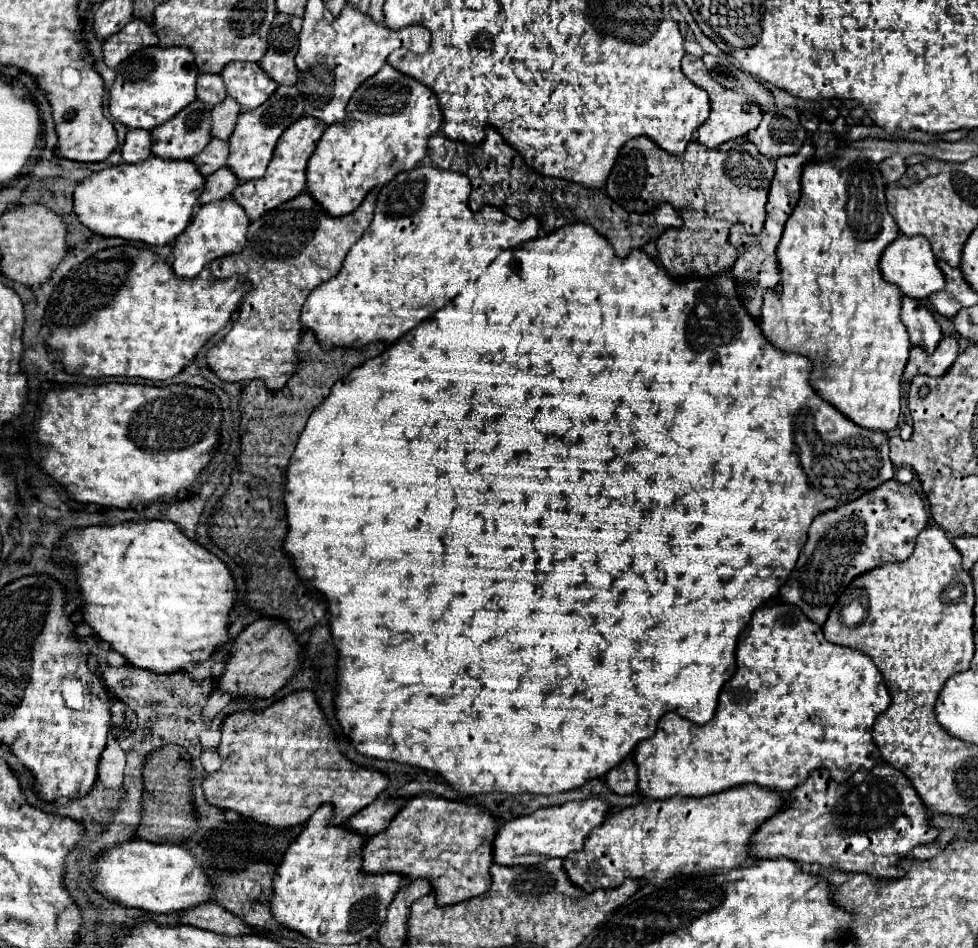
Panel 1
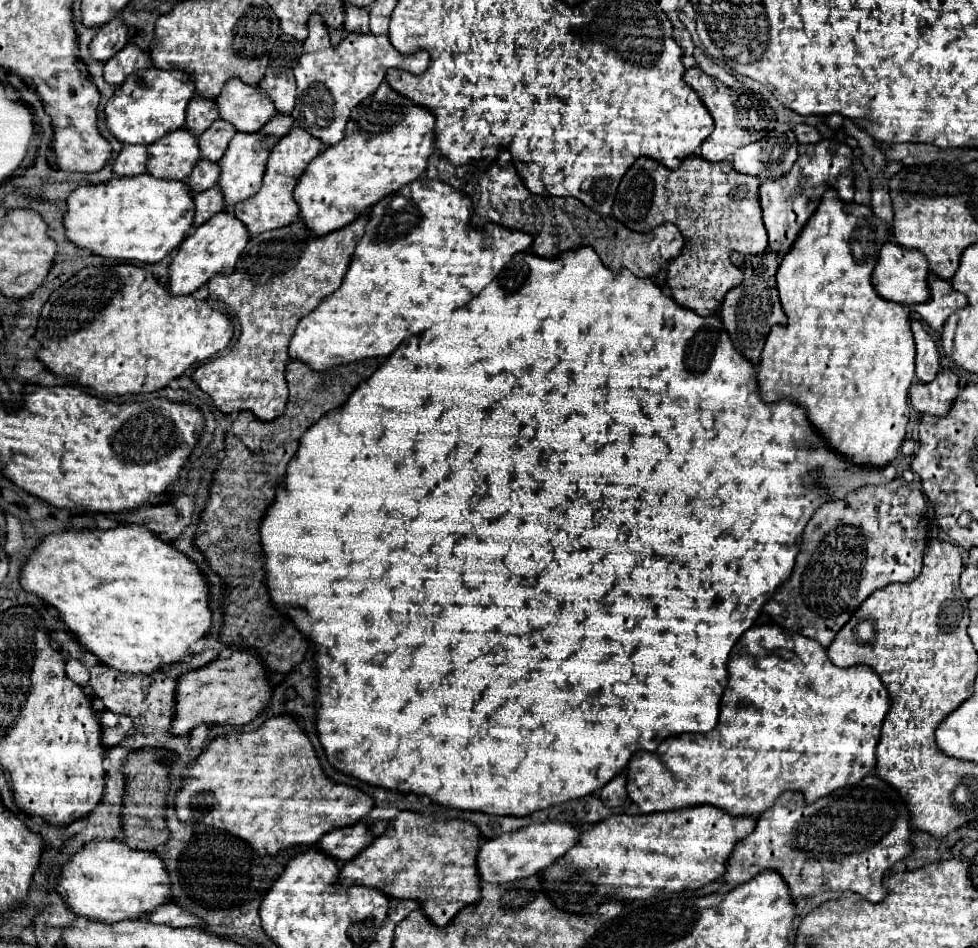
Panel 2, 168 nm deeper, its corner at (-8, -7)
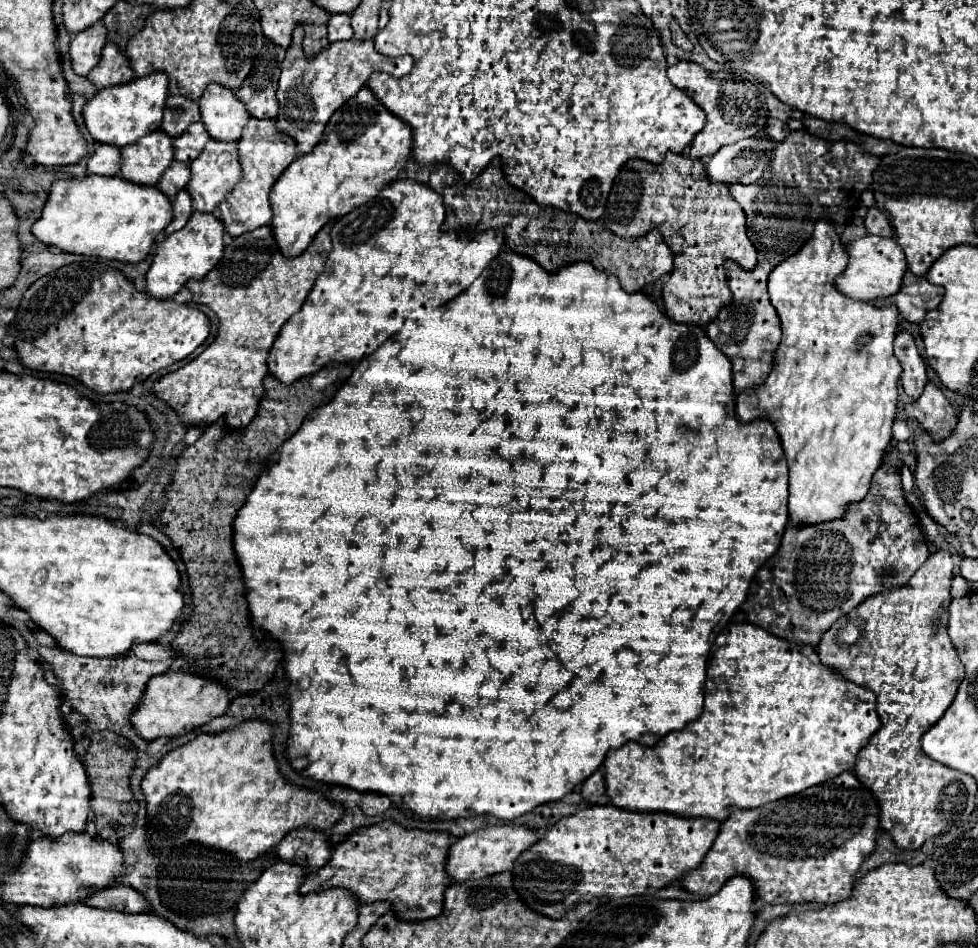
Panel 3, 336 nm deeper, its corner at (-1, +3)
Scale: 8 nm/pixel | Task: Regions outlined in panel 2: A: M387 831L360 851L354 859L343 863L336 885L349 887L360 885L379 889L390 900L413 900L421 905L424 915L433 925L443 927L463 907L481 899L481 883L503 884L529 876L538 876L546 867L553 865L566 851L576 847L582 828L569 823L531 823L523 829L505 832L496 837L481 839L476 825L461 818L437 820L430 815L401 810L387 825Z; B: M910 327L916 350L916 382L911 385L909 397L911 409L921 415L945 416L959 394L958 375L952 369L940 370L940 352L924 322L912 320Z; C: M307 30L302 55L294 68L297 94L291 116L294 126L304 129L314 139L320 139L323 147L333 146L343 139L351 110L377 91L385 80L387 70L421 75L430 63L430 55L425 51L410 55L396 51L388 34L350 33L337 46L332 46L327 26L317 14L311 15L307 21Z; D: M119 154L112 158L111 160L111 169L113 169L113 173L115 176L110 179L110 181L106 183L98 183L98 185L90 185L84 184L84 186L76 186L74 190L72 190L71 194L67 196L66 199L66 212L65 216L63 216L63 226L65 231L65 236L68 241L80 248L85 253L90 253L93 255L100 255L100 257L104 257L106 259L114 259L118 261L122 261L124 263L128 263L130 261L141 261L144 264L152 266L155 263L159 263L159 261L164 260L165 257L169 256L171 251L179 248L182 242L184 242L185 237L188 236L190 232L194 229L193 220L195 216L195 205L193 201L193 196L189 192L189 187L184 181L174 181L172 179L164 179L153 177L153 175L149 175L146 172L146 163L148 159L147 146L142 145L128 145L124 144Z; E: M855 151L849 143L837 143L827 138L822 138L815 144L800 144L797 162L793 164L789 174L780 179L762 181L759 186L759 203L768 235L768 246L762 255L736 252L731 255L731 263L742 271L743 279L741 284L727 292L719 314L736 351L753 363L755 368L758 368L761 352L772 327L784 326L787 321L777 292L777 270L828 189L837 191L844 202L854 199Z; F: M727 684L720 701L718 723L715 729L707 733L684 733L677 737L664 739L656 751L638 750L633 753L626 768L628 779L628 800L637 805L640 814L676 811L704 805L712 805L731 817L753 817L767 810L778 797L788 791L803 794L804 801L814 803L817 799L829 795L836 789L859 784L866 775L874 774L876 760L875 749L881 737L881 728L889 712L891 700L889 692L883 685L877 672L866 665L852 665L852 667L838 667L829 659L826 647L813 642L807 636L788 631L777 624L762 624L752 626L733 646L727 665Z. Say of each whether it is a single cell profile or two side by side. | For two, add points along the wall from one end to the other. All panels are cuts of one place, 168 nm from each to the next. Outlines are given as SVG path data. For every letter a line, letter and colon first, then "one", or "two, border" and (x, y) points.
A: two, border (481, 839), (479, 849), (476, 852), (476, 873), (481, 882)
B: two, border (940, 370), (929, 382), (916, 380)
C: one
D: two, border (145, 172), (128, 177), (115, 176)
E: one
F: one

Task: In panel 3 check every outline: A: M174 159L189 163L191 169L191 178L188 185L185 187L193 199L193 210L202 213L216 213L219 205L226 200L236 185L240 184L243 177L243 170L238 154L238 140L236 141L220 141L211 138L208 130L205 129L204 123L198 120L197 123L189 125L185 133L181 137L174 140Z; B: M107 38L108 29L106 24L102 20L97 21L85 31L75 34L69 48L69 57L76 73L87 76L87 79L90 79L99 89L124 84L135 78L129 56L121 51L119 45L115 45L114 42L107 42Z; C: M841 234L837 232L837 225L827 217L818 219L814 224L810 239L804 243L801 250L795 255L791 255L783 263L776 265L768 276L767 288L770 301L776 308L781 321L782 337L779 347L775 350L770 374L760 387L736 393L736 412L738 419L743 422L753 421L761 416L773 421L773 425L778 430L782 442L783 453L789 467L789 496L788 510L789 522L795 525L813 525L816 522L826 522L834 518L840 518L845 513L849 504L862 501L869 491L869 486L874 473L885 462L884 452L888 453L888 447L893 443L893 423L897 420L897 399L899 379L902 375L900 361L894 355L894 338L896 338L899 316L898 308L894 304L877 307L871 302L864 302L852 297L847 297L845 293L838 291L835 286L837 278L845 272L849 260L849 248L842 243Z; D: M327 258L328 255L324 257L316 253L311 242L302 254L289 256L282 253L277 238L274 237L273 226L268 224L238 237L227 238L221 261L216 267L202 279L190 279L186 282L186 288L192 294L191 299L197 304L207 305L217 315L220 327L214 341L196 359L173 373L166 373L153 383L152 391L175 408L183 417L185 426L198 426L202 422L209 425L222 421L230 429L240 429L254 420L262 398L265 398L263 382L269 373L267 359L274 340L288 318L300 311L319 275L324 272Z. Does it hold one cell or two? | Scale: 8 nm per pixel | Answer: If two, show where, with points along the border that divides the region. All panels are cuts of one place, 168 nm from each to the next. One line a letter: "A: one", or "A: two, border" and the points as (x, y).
A: two, border (211, 138), (199, 154), (188, 162)
B: two, border (107, 42), (101, 49), (99, 60), (87, 73), (87, 76)
C: one
D: one

